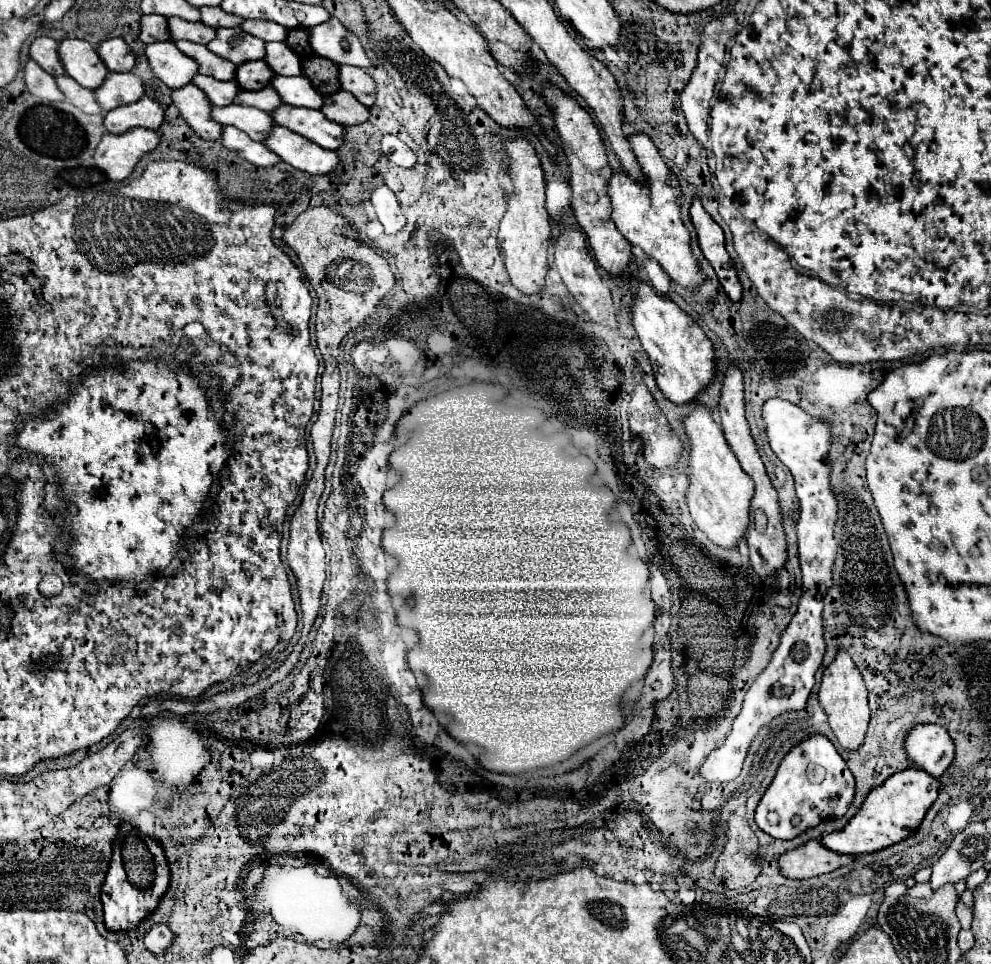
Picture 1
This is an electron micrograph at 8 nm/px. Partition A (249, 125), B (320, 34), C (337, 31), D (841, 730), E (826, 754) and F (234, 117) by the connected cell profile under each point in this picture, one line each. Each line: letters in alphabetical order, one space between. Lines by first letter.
A F
B C
D
E

